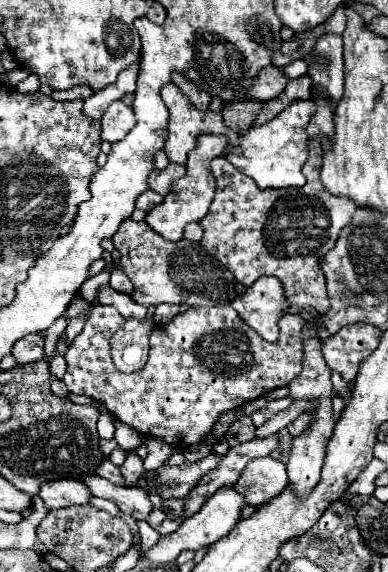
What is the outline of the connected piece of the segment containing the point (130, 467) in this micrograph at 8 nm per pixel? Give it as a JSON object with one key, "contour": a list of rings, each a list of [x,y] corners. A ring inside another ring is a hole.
{"contour":[[[130,451],[130,453],[126,455],[126,461],[124,461],[124,465],[120,467],[120,471],[122,471],[122,475],[124,475],[126,483],[128,483],[130,487],[134,487],[134,485],[136,485],[136,481],[138,481],[138,477],[140,477],[140,475],[142,475],[142,471],[144,471],[140,455],[138,455],[138,453],[134,453],[134,451]]]}

